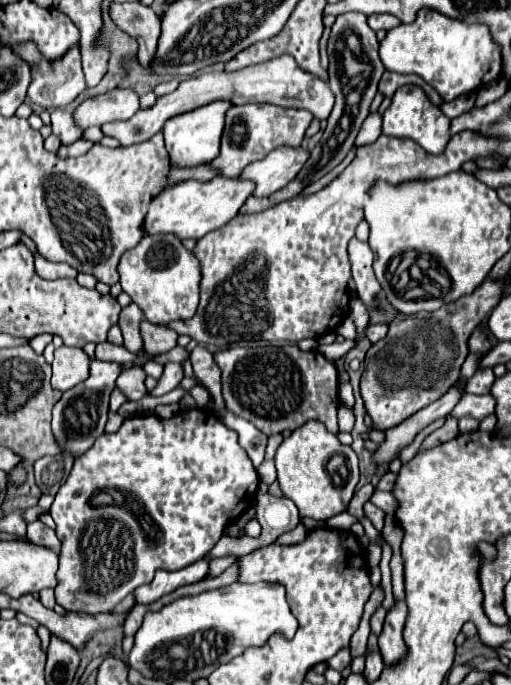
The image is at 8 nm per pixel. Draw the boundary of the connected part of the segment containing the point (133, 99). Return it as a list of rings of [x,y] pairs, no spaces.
[[[113,89],[93,99],[83,101],[75,111],[75,121],[79,127],[87,129],[91,125],[103,125],[107,121],[129,119],[139,111],[139,95],[133,89]]]

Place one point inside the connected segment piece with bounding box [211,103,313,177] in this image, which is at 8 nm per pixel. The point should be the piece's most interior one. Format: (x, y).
(251, 132)

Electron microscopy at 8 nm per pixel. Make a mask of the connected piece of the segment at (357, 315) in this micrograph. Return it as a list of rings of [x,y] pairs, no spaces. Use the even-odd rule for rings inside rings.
[[[351,299],[351,311],[349,311],[349,317],[355,321],[357,325],[357,333],[361,333],[365,329],[365,325],[369,323],[369,311],[367,307],[363,305],[361,299]]]

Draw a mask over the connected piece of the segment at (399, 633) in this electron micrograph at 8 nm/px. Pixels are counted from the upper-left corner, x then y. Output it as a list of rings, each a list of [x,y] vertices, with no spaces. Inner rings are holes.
[[[395,601],[395,605],[387,611],[383,631],[379,635],[379,651],[383,655],[385,665],[393,665],[405,657],[405,641],[403,641],[403,627],[407,617],[405,601]]]

